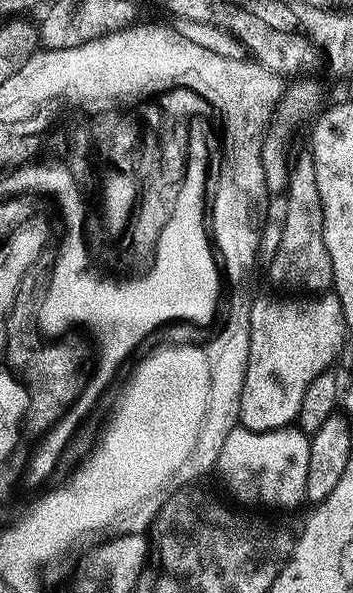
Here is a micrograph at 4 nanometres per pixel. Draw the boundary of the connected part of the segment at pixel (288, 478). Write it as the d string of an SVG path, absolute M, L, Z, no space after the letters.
M294 425L280 430L236 428L225 436L217 461L217 475L239 502L260 502L275 510L295 510L307 502L311 439Z

